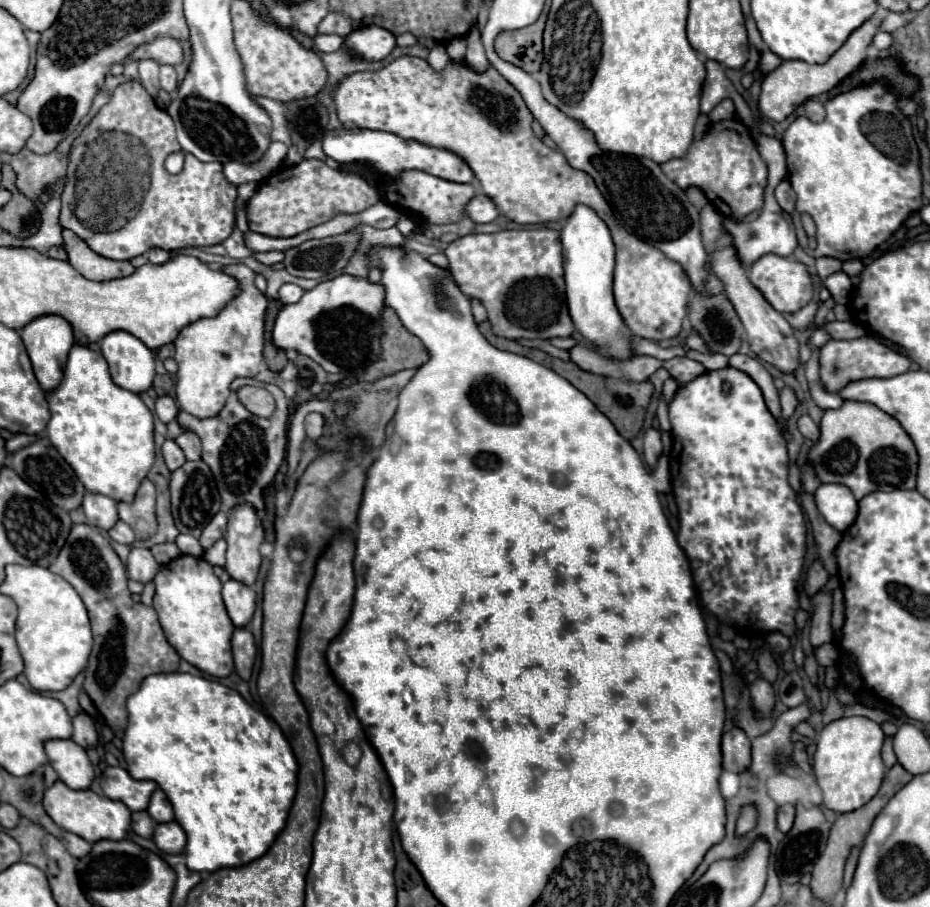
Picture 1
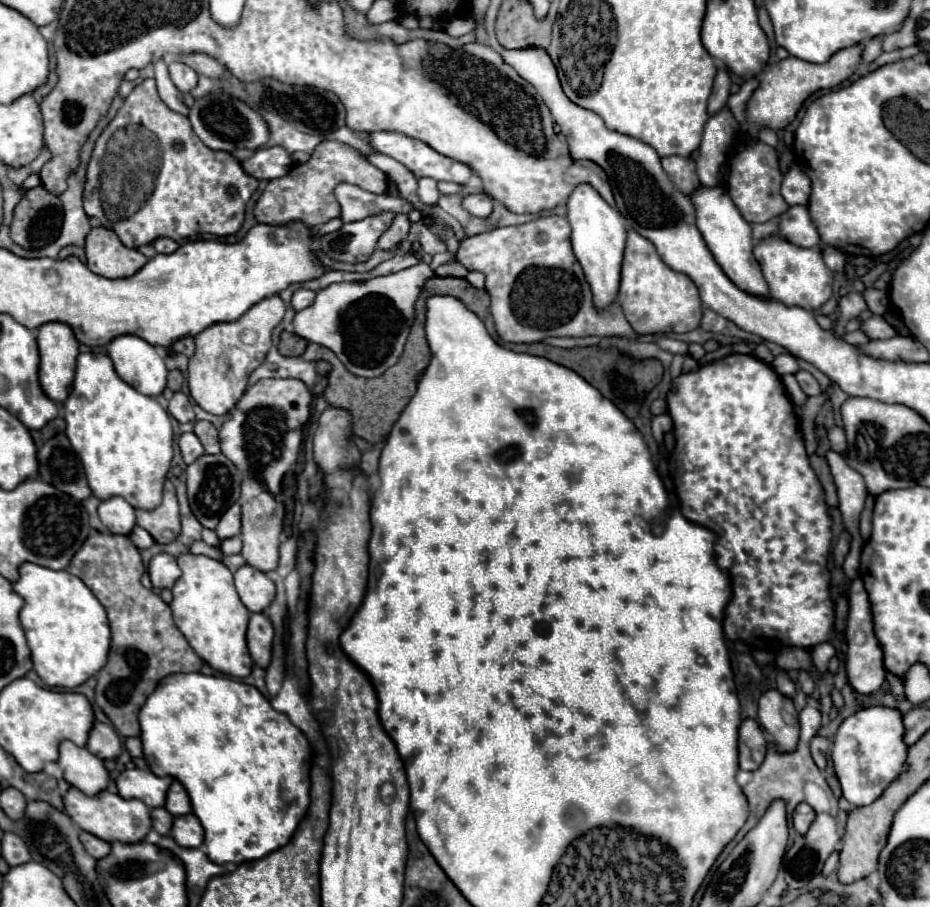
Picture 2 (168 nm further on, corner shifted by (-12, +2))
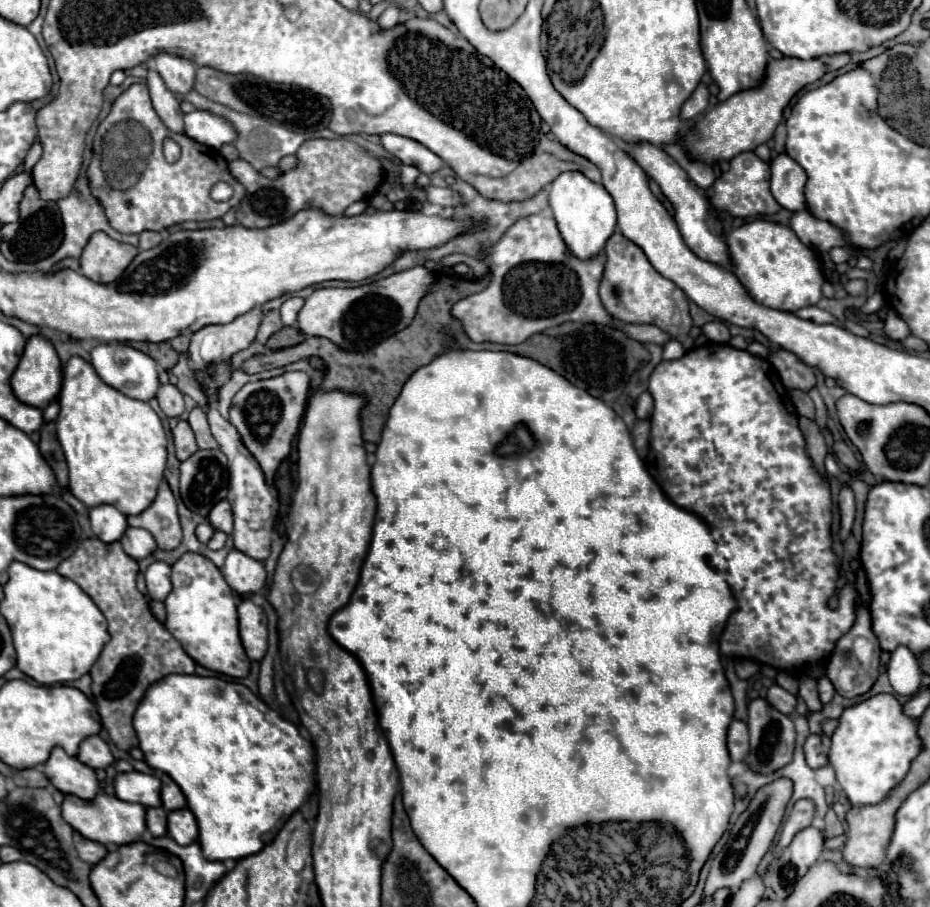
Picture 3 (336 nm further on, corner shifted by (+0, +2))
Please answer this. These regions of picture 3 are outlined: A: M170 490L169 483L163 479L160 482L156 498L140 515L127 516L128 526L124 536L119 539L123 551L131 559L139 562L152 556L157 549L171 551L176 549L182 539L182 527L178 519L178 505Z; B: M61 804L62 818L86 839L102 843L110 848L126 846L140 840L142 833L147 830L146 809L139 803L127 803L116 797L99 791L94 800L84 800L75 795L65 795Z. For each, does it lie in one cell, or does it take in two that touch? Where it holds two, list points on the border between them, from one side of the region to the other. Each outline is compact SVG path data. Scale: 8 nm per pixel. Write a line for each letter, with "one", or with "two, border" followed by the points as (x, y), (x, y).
A: two, border (129, 526), (145, 528), (153, 536), (157, 548)
B: one

